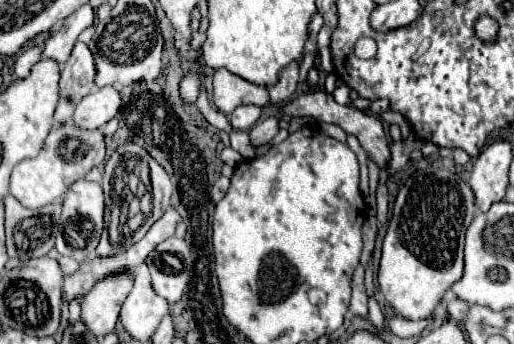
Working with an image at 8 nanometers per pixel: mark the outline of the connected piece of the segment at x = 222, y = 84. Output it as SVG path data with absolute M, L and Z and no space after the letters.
M219 68L213 72L213 102L219 112L231 114L241 104L255 104L261 108L267 106L269 94L267 88L249 84L229 70Z

